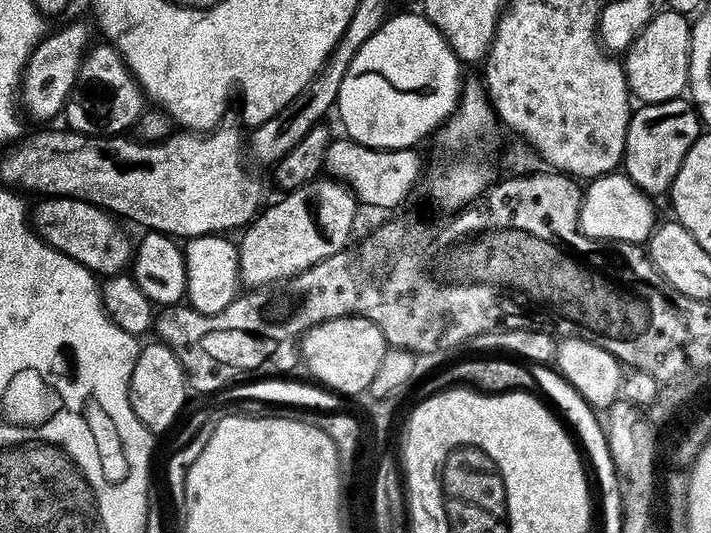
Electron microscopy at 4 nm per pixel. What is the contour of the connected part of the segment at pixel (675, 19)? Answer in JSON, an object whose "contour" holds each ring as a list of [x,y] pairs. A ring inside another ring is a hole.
{"contour":[[[665,10],[654,18],[633,42],[623,61],[633,97],[644,106],[681,99],[689,91],[691,49],[692,24],[687,15]]]}

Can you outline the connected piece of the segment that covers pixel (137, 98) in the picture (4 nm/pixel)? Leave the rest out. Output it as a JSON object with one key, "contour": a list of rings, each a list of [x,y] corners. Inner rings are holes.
{"contour":[[[107,42],[101,45],[101,48],[93,47],[84,58],[76,85],[68,99],[67,127],[83,136],[111,138],[131,133],[131,128],[144,116],[146,97],[116,49]]]}

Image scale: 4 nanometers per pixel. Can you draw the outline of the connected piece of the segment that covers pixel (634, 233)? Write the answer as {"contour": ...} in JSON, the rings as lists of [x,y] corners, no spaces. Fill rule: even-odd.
{"contour":[[[628,175],[602,176],[587,185],[580,205],[580,228],[595,240],[647,245],[658,227],[653,197],[642,191]]]}

